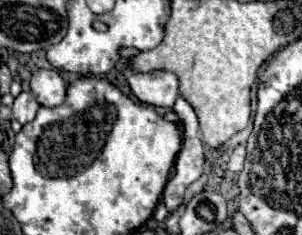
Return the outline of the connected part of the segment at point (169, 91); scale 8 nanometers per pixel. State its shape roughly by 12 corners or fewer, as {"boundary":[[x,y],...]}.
{"boundary":[[166,70],[132,72],[128,86],[140,102],[172,106],[178,78]]}

